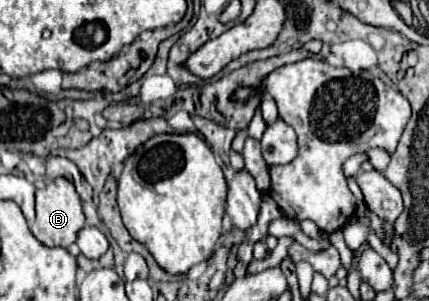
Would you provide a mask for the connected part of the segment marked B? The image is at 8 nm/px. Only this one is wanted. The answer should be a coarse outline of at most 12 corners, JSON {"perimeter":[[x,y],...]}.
{"perimeter":[[65,178],[35,194],[31,232],[67,248],[85,226],[77,190]]}

